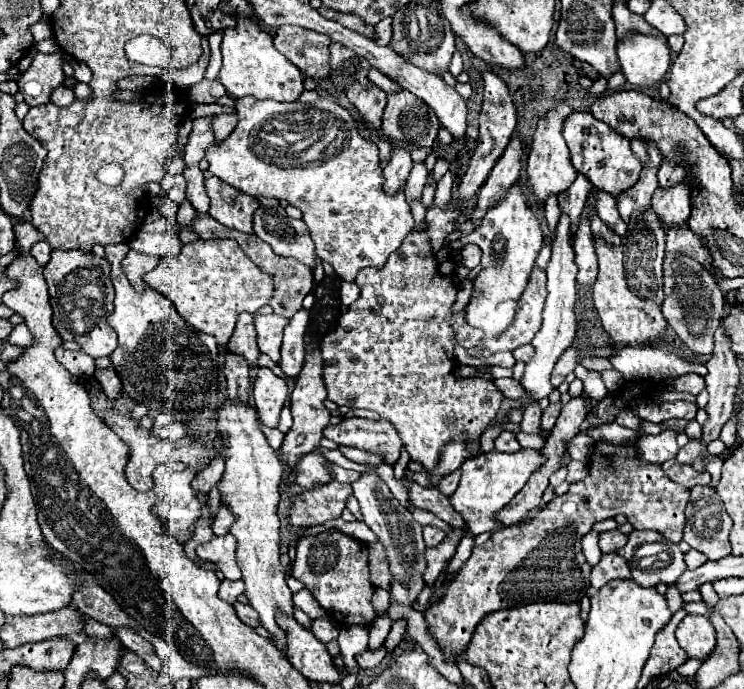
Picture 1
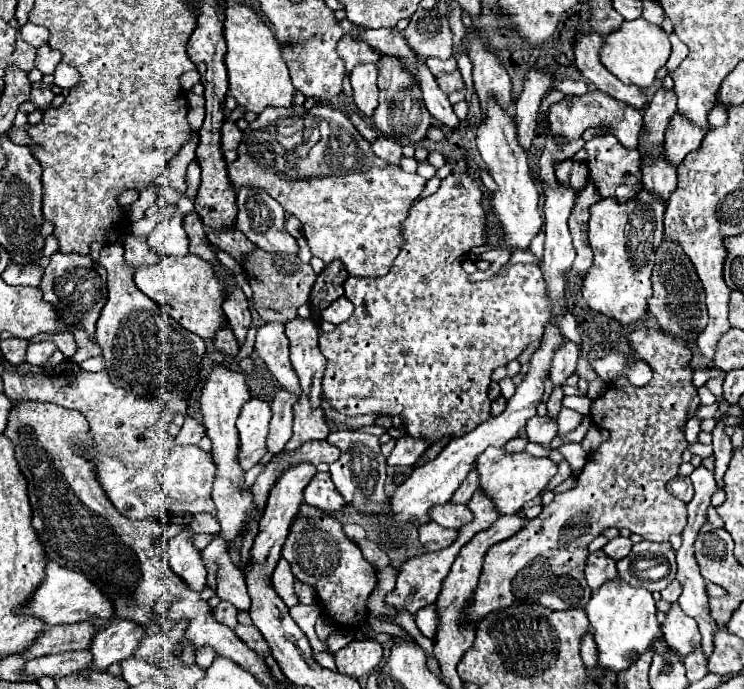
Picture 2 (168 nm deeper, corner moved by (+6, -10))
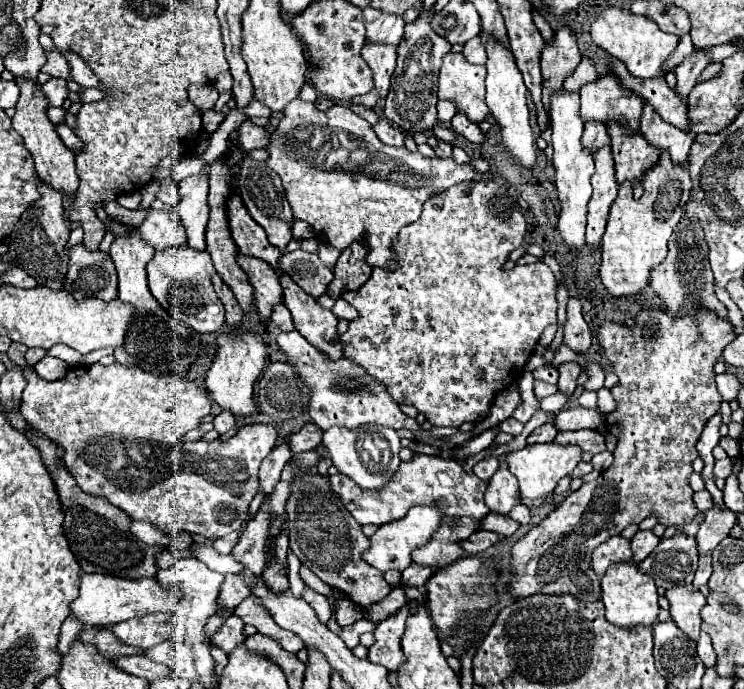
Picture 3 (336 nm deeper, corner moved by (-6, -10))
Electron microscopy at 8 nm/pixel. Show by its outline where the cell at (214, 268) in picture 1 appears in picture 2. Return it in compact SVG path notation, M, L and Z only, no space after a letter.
M186 254L182 258L164 256L156 266L140 266L134 274L136 286L152 300L160 302L166 312L186 330L198 334L204 340L214 340L216 332L226 328L226 316L222 310L228 288L222 278L218 278L212 262L202 260L194 254Z

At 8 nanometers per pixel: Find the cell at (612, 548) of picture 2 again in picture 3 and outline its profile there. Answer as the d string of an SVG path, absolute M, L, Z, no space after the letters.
M640 530L632 538L632 552L634 552L634 562L642 562L656 546L660 538L652 530Z

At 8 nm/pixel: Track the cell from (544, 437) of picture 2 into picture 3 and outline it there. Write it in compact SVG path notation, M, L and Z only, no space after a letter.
M576 406L576 408L558 412L554 424L558 430L582 430L582 428L596 430L598 426L604 424L604 416L598 410L588 410L588 408Z

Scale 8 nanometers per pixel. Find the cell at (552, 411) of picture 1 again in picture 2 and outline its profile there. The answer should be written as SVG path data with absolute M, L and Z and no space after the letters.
M556 386L554 392L552 392L552 396L550 396L550 400L546 402L546 406L548 406L548 416L552 416L552 418L558 416L558 412L560 412L560 408L562 408L562 404L560 404L560 402L562 402L562 396L564 396L564 394L562 394L562 386L560 386L560 388Z

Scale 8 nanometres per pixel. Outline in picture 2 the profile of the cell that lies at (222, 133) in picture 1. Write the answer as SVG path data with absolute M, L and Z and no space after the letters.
M224 122L222 130L220 130L220 148L222 150L236 150L240 144L242 132L238 130L238 126L234 122Z

